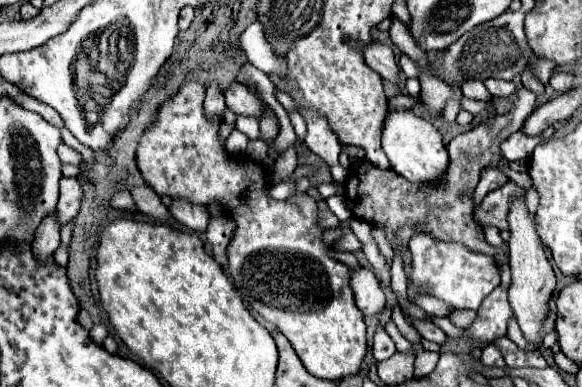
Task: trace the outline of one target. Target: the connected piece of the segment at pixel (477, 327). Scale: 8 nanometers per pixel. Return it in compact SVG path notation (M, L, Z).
M497 286L483 300L481 308L477 310L477 318L473 320L473 324L469 328L457 328L447 316L443 316L443 318L429 316L429 314L425 314L425 310L421 310L417 304L411 304L411 302L407 302L407 308L409 308L409 316L413 316L417 320L431 320L447 336L451 336L451 338L465 336L471 342L475 342L479 348L493 344L497 338L503 338L507 332L507 320L513 316L511 306L507 302L507 290L501 286Z

